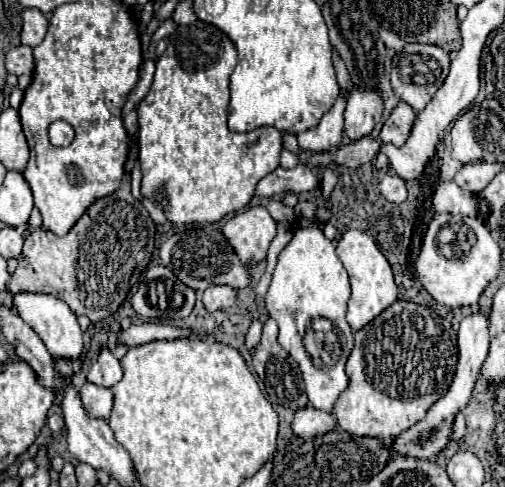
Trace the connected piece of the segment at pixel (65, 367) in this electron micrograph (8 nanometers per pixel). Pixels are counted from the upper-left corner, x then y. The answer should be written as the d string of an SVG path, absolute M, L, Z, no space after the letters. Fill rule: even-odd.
M82 355L78 361L66 361L66 359L56 359L54 361L54 365L56 365L56 369L62 373L62 375L68 375L68 377L72 377L76 371L80 371L80 367L82 367L82 361L86 359L86 355Z

